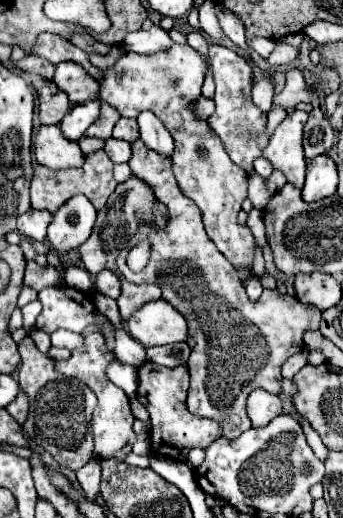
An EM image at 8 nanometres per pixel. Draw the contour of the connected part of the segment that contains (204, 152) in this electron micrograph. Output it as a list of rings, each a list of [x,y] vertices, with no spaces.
[[[174,45],[168,51],[158,51],[158,53],[152,53],[152,55],[126,53],[116,61],[116,65],[112,69],[106,71],[106,79],[100,81],[100,99],[106,101],[108,105],[112,105],[122,117],[138,117],[140,111],[148,109],[164,123],[164,127],[170,131],[170,135],[174,139],[174,147],[176,147],[174,157],[172,157],[172,171],[174,171],[174,177],[178,181],[180,191],[198,205],[198,209],[202,213],[204,229],[206,229],[208,237],[214,241],[214,245],[218,247],[218,251],[236,269],[242,269],[242,267],[250,269],[250,275],[244,279],[244,283],[246,283],[248,279],[254,277],[254,249],[256,249],[256,243],[254,243],[252,231],[248,227],[240,225],[236,217],[238,217],[238,211],[242,209],[242,201],[246,199],[248,173],[242,167],[238,167],[236,163],[232,163],[232,159],[228,157],[222,141],[212,133],[208,123],[198,121],[194,117],[192,109],[190,109],[192,101],[196,97],[200,97],[200,87],[202,87],[204,75],[206,75],[206,63],[200,57],[200,53],[194,51],[190,45]]]

